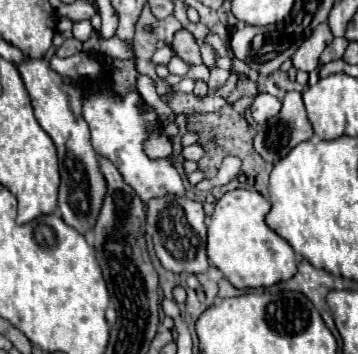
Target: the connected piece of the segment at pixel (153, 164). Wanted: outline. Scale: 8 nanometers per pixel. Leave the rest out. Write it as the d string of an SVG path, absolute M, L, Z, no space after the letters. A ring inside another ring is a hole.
M92 86L88 90L88 94L84 96L84 118L90 126L92 132L92 146L100 156L110 158L116 168L122 172L126 184L130 184L136 194L140 196L140 200L146 204L152 198L160 198L164 194L176 194L176 196L184 196L184 186L182 186L182 178L178 174L178 170L174 168L174 164L170 162L170 158L162 158L162 160L150 160L144 150L142 144L148 136L148 130L152 126L158 124L156 114L140 102L138 94L126 94L126 96L118 96L114 94L112 98L108 96L108 88L98 88Z

